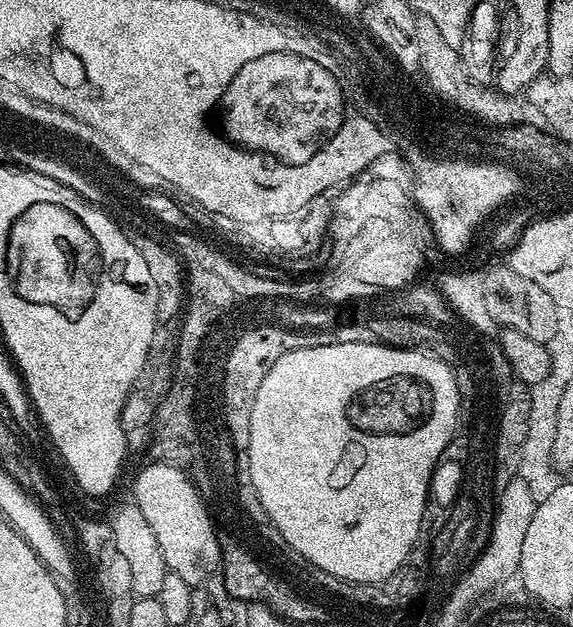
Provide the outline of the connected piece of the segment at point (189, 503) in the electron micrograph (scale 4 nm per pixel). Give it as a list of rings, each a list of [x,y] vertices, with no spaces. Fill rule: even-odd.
[[[149,462],[133,484],[132,503],[143,510],[147,526],[155,533],[155,542],[163,550],[165,567],[179,574],[190,586],[199,585],[214,576],[221,566],[222,544],[217,540],[215,520],[201,512],[197,496],[193,496],[196,485],[174,465]]]

